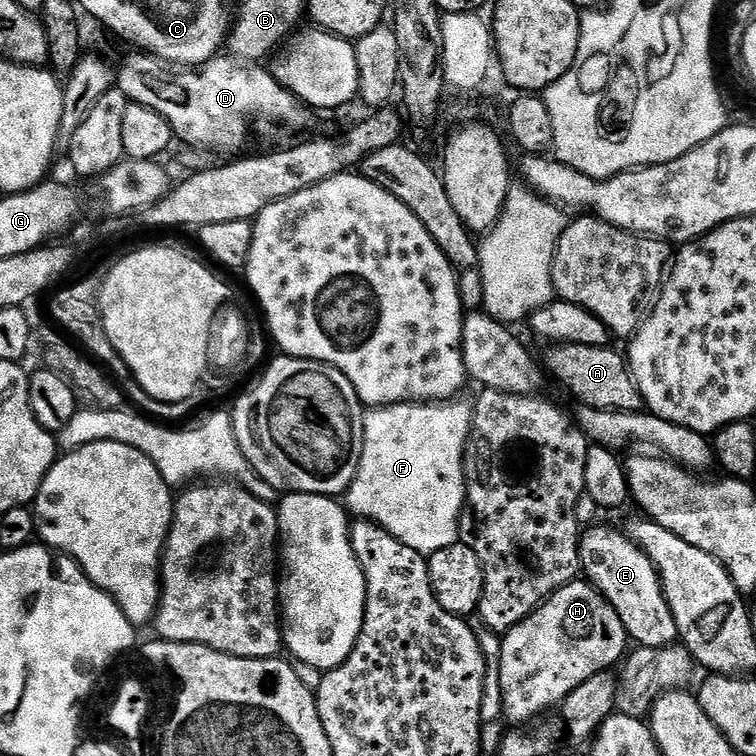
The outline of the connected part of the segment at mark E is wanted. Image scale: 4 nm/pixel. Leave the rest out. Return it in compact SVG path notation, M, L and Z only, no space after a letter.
M592 526L580 538L580 572L583 579L591 584L611 608L622 618L622 626L628 632L629 641L641 648L667 648L677 643L678 633L676 619L664 596L664 587L660 581L660 573L652 565L652 559L644 553L631 535L619 532L616 528L598 528Z

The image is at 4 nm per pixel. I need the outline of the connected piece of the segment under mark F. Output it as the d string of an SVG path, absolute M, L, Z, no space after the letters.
M460 402L390 404L369 411L364 417L364 449L360 465L346 493L346 504L357 517L371 520L386 529L398 542L431 554L457 543L460 536L460 511L466 508L464 449L472 430L472 408Z

